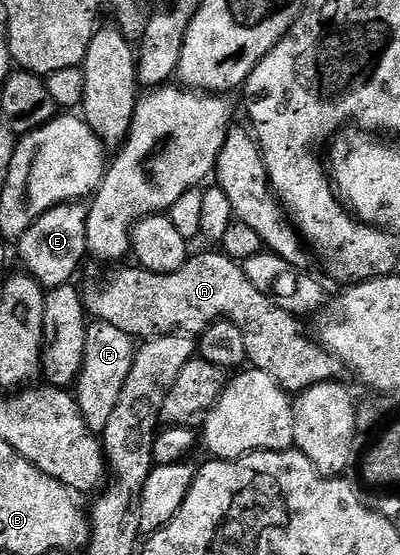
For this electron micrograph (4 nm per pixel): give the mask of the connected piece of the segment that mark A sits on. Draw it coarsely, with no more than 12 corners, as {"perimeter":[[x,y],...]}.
{"perimeter":[[221,250],[180,269],[123,266],[85,288],[131,339],[227,319],[249,366],[287,393],[343,378]]}

